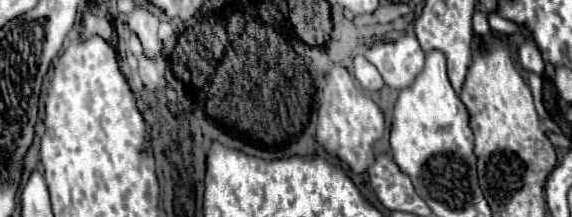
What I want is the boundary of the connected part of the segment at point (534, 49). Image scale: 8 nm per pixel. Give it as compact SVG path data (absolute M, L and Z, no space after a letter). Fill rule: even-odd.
M525 39L525 43L519 45L519 57L521 57L525 71L533 71L537 75L543 75L545 61L543 61L543 55L533 39Z

